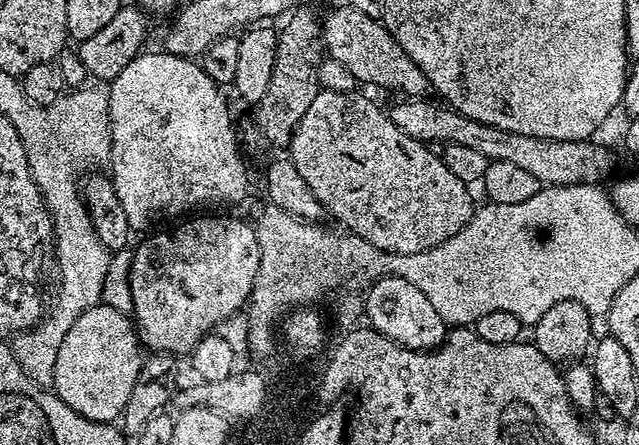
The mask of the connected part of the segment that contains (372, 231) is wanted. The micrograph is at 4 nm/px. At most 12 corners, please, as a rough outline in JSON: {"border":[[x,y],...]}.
{"border":[[323,89],[289,160],[348,234],[424,252],[467,186],[386,117]]}

